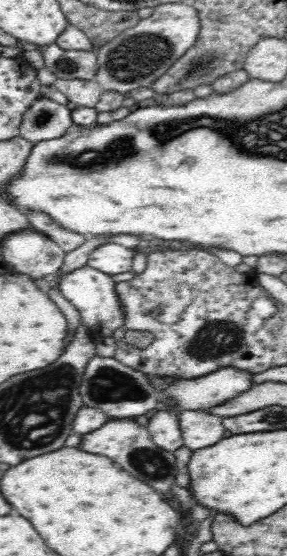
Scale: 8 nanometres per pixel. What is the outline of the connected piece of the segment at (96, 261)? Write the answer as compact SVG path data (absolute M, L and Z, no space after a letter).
M105 243L89 253L87 264L102 273L118 275L132 271L135 249L128 249L118 243Z

